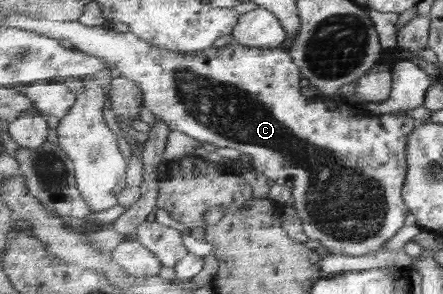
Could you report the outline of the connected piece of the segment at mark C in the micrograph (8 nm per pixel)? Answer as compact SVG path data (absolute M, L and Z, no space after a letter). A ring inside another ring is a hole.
M31 19L29 22L29 32L39 33L46 37L60 41L69 41L75 48L101 57L105 61L111 63L113 69L112 75L114 77L129 77L133 81L137 81L145 93L144 106L152 111L158 118L163 119L173 131L183 131L187 135L191 135L195 139L202 141L202 143L211 143L219 147L233 147L242 153L239 156L241 161L241 168L245 171L256 170L263 175L268 175L269 180L274 180L278 185L288 186L292 188L292 195L295 198L295 208L299 217L304 224L304 231L310 240L321 241L321 244L327 247L335 255L349 255L353 257L365 256L370 253L379 251L387 241L391 241L403 227L405 221L409 217L409 205L405 202L404 187L408 181L409 174L409 137L420 126L419 122L408 114L401 114L399 112L390 114L373 114L363 107L351 107L346 105L343 101L315 102L309 101L309 97L303 93L303 85L301 79L304 75L300 65L293 59L289 48L253 48L252 46L240 45L233 42L226 47L213 47L198 54L186 54L183 52L172 52L168 49L156 47L149 44L149 41L144 41L131 31L128 33L117 33L109 26L102 27L88 27L79 21L60 22L53 20L37 20Z

